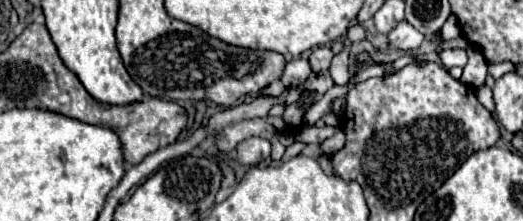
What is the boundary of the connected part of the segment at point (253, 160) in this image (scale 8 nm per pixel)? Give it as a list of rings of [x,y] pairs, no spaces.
[[[247,138],[237,146],[237,160],[243,166],[257,166],[271,154],[271,144],[265,138]]]

